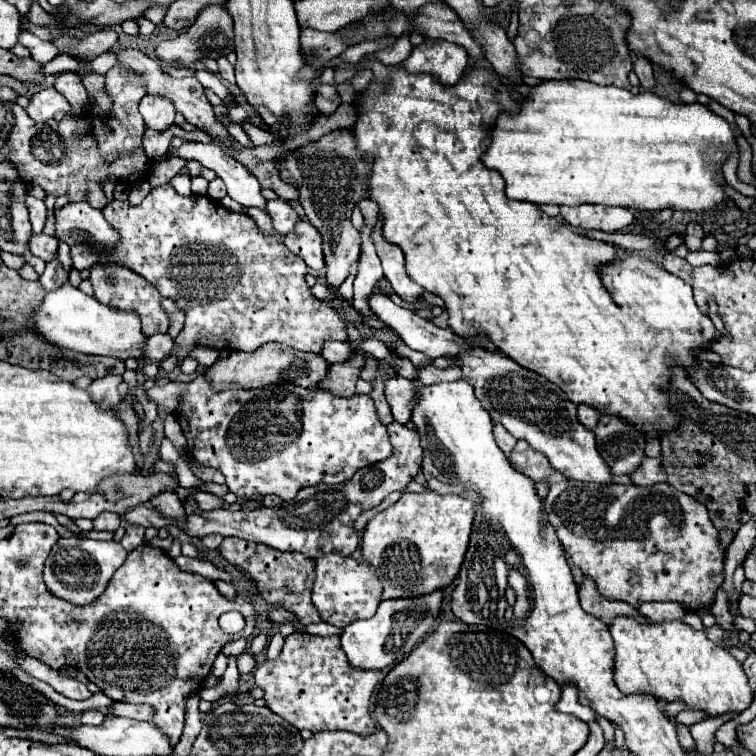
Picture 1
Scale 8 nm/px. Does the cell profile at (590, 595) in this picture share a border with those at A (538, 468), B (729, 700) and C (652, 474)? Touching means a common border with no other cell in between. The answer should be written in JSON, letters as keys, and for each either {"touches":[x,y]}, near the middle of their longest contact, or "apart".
{"A":{"touches":[608,597]},"B":{"touches":[629,617]},"C":"apart"}

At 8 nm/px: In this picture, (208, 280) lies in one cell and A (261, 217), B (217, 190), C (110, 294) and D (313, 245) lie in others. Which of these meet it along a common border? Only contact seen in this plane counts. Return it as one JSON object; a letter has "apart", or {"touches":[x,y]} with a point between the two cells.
{"A":{"touches":[257,224]},"B":{"touches":[212,198]},"C":{"touches":[139,275]},"D":{"touches":[296,254]}}

